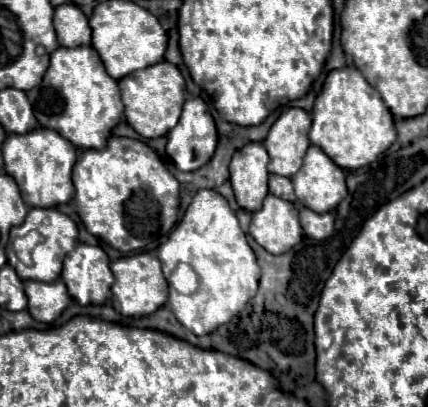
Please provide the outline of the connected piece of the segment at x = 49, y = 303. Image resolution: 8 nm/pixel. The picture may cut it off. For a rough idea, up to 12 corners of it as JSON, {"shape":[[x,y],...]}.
{"shape":[[24,281],[28,313],[52,323],[70,303],[66,285]]}

